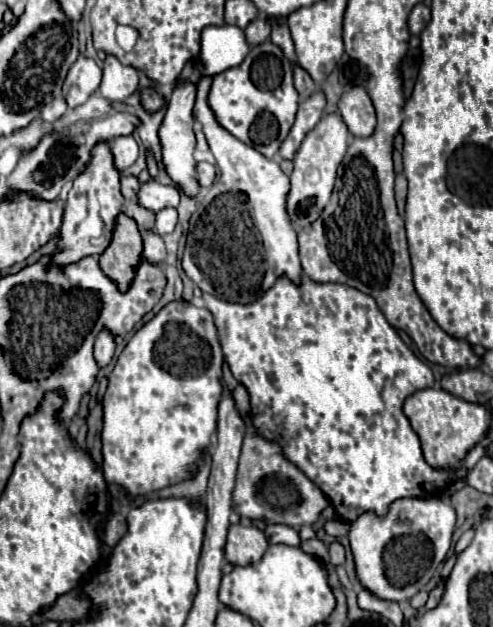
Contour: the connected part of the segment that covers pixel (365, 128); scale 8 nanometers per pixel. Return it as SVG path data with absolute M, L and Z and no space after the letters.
M353 87L339 101L339 113L355 137L369 137L375 131L375 109L363 87Z

